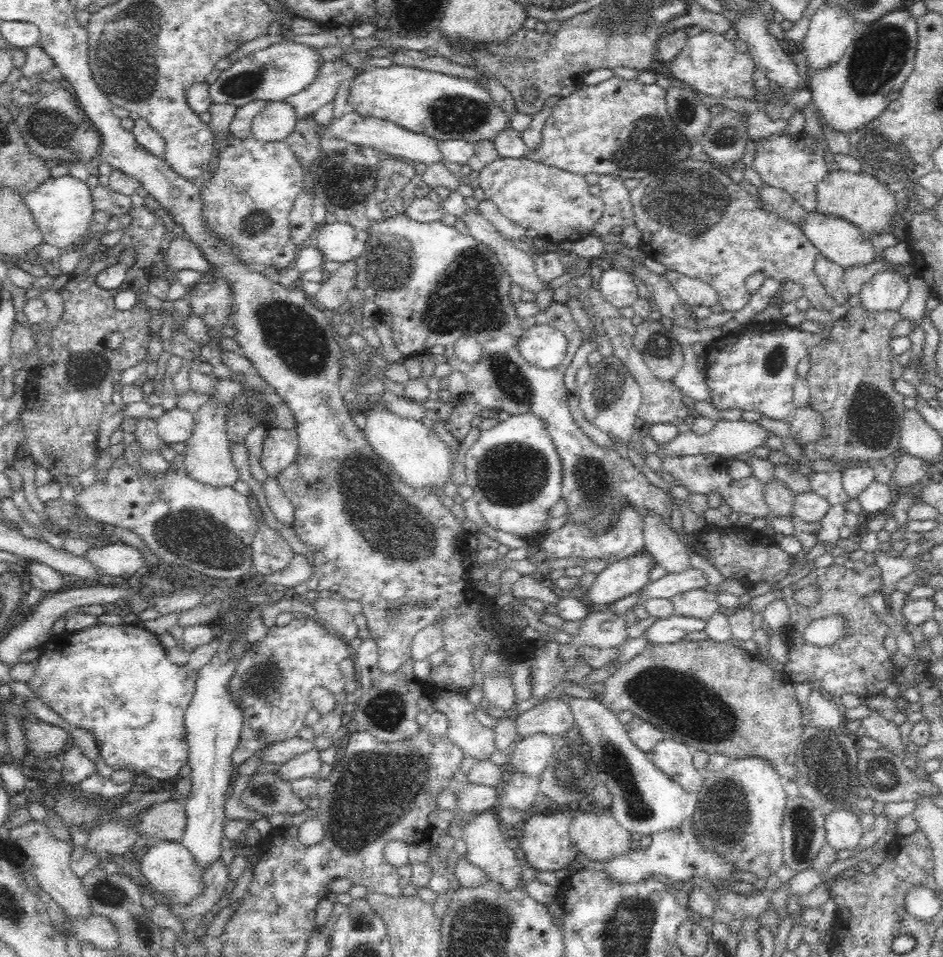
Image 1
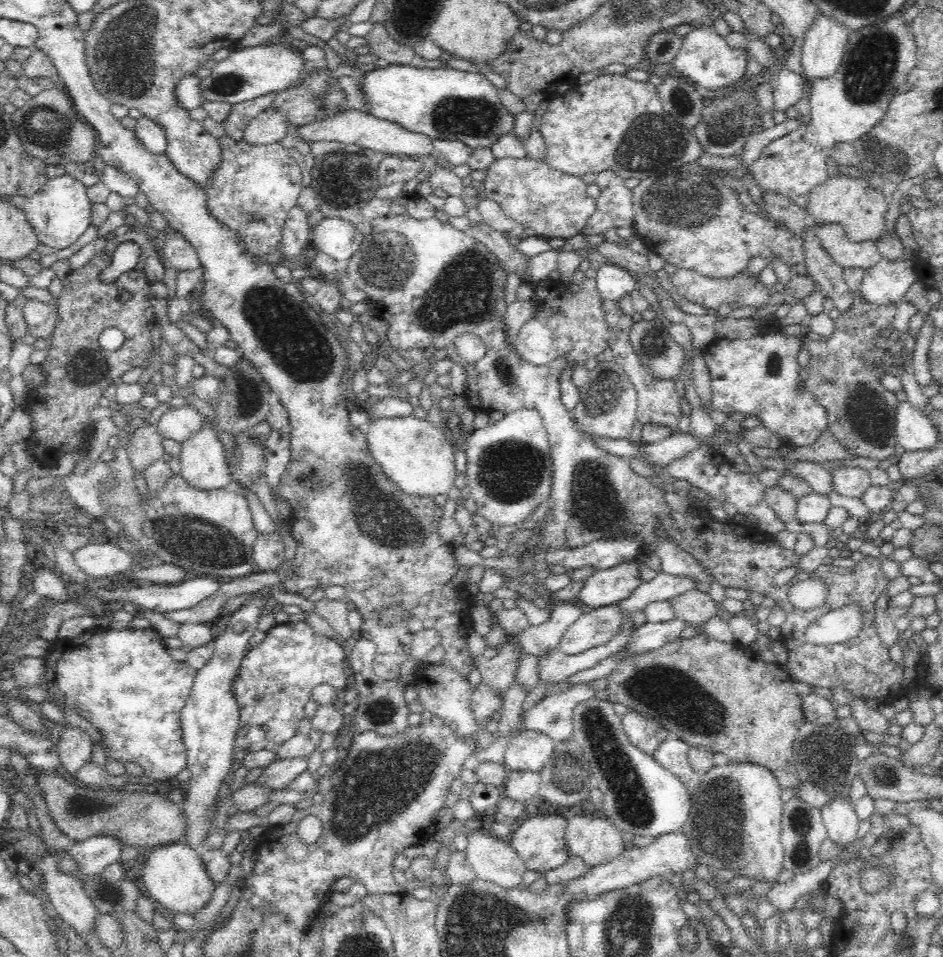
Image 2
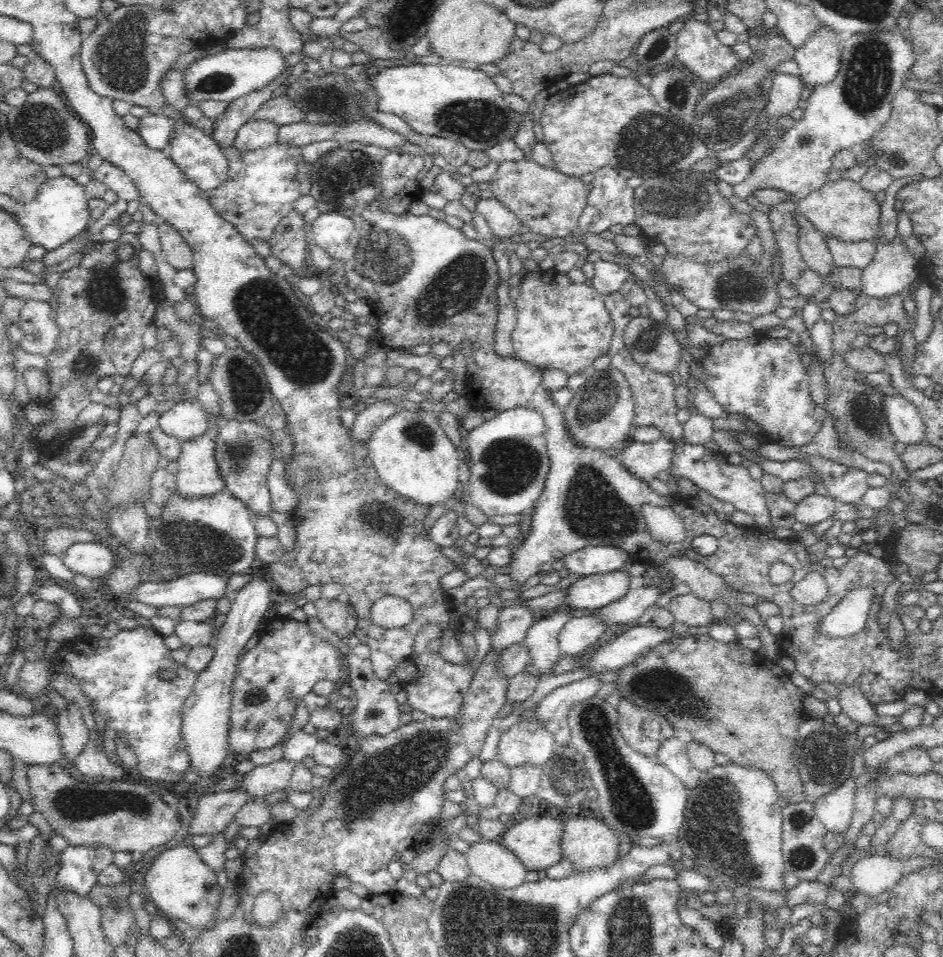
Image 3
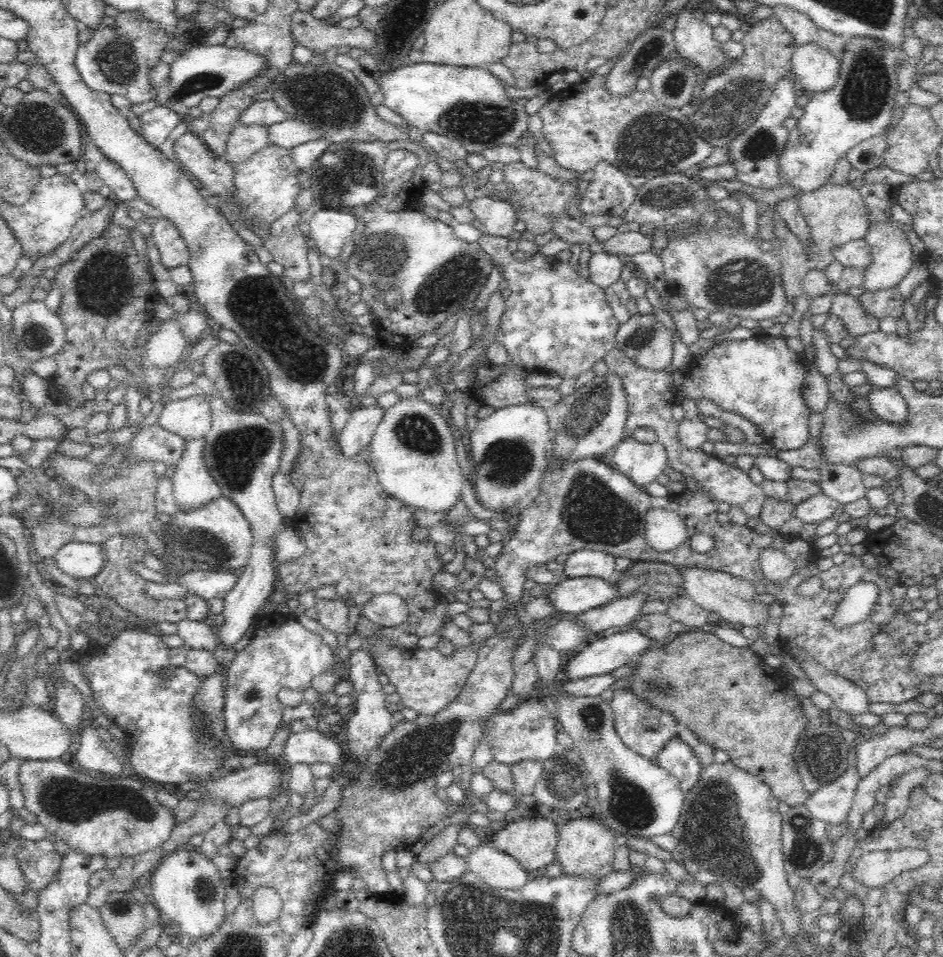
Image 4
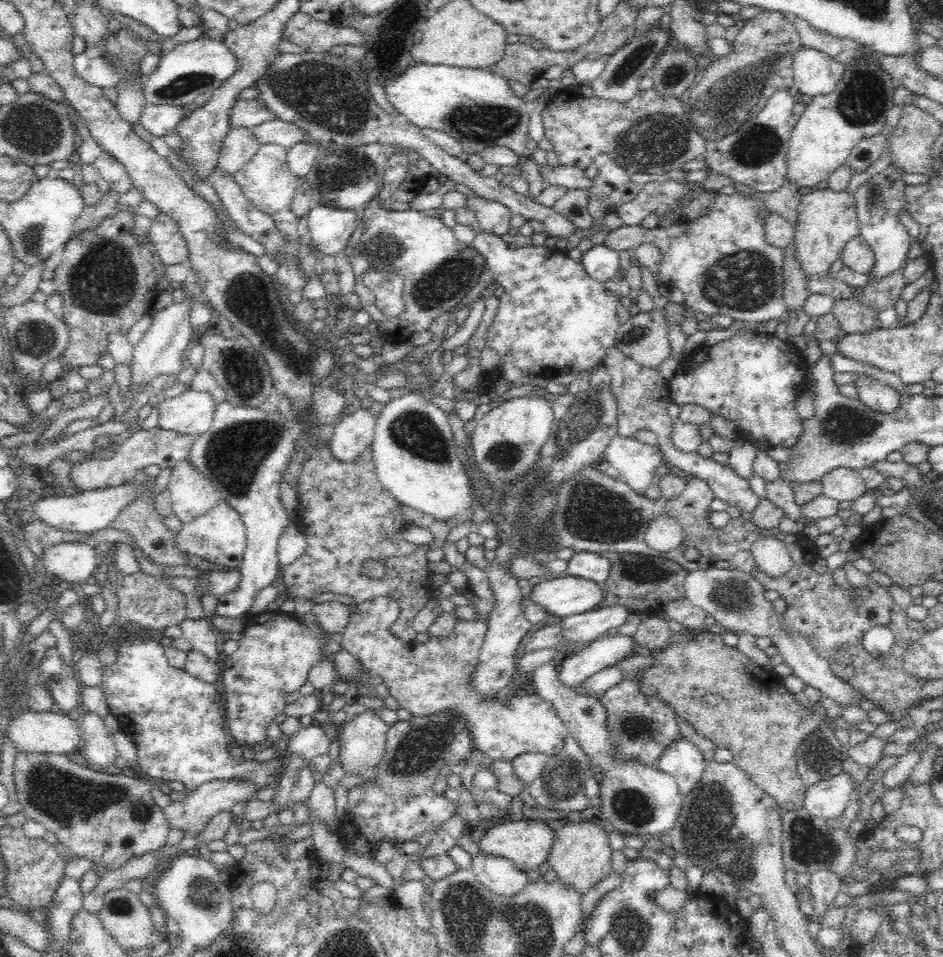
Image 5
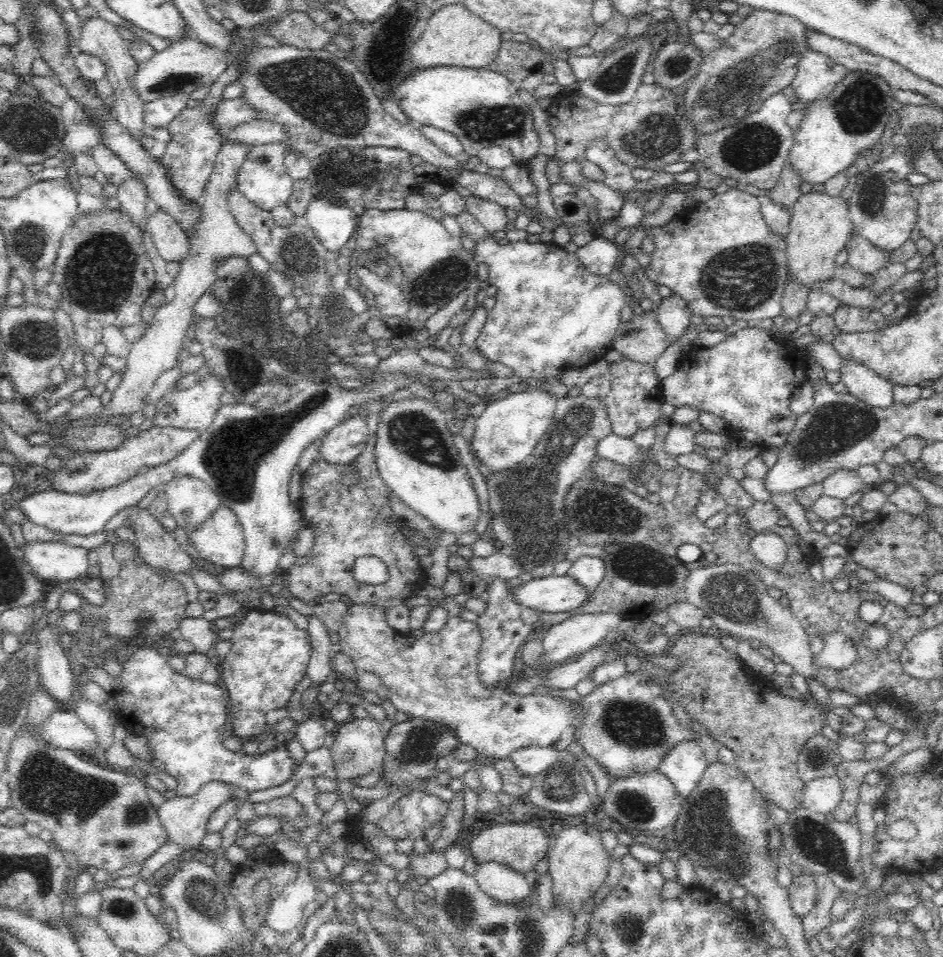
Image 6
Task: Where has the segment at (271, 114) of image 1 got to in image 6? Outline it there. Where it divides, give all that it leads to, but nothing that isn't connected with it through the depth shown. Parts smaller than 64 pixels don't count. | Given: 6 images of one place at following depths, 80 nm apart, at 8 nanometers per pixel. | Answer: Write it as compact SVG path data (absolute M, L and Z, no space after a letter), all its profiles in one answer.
M236 140L223 142L212 176L208 178L202 196L196 200L202 207L201 221L197 224L196 234L189 240L188 256L179 263L181 269L170 288L170 299L165 305L157 308L141 339L132 345L126 360L124 378L113 393L111 402L108 406L102 405L94 418L102 418L110 414L112 416L133 415L138 410L143 410L142 401L147 400L147 394L151 392L154 382L161 376L161 373L180 365L181 360L178 359L178 355L184 349L183 340L186 335L189 335L187 332L193 322L194 305L216 280L214 264L229 257L248 258L258 254L256 243L238 227L226 203L226 192L235 186L238 172L248 160L252 148L254 148L252 145Z

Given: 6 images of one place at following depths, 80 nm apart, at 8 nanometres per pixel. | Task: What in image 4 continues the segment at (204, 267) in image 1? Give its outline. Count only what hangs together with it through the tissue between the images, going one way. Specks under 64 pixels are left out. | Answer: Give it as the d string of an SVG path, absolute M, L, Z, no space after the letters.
M157 217L152 225L152 238L156 249L160 252L161 264L168 269L188 266L190 250L180 237L174 223Z

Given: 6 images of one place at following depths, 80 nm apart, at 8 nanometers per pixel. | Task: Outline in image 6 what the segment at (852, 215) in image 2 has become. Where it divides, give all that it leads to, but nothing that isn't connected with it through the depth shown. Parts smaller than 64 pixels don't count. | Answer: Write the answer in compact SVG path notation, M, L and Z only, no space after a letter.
M824 192L802 195L791 210L790 235L787 244L787 268L799 282L814 288L816 282L824 282L834 274L834 261L854 232L849 201L838 194L830 196Z

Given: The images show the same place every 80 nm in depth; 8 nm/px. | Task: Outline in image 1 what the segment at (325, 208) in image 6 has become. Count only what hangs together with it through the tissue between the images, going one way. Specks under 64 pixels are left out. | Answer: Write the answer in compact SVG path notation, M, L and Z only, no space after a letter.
M324 223L320 225L317 234L318 249L324 261L332 260L342 265L354 259L352 248L356 233L350 223Z

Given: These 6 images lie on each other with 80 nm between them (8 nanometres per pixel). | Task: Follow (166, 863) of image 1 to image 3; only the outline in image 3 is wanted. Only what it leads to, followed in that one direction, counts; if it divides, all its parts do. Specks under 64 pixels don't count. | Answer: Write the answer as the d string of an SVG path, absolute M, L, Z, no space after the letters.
M189 842L176 844L152 859L152 864L145 873L144 886L150 892L151 902L159 908L160 914L172 923L184 920L189 928L211 928L221 898L220 886L216 874L201 860L196 849Z

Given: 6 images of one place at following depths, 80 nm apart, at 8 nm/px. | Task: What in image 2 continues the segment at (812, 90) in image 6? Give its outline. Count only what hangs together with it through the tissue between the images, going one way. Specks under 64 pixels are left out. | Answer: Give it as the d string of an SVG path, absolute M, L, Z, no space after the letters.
M817 13L812 20L801 46L801 68L805 78L826 78L840 66L850 31L847 26L828 16Z

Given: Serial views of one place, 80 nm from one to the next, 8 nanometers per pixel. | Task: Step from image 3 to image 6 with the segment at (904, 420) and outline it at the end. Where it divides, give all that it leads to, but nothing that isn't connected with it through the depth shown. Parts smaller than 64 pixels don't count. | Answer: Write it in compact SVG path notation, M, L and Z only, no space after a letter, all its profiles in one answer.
M845 359L845 365L840 369L842 372L842 383L848 387L849 395L855 396L858 400L874 408L885 409L895 403L893 384L880 377L875 370L854 361Z

